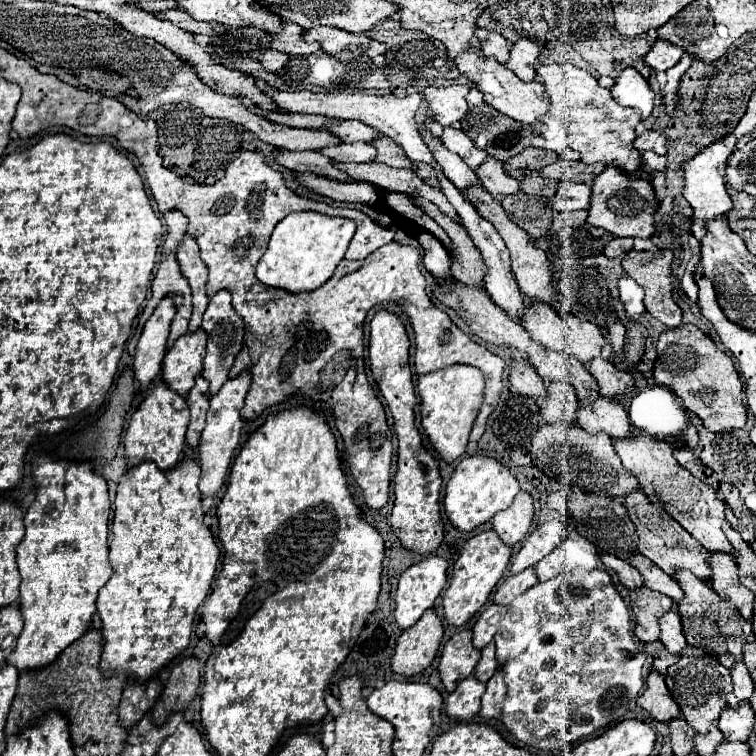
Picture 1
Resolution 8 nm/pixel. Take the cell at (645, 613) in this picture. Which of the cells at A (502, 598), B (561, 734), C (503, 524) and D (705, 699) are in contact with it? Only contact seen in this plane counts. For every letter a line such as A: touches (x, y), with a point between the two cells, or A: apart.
A: apart
B: touches (632, 620)
C: apart
D: apart

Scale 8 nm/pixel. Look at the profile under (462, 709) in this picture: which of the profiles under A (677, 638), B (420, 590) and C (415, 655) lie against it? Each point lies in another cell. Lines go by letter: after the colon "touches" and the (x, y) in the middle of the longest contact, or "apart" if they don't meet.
A: apart
B: apart
C: apart

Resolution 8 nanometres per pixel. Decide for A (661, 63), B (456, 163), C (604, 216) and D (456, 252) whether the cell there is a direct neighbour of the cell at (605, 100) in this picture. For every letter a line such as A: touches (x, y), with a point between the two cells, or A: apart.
A: apart
B: apart
C: touches (624, 172)
D: apart

